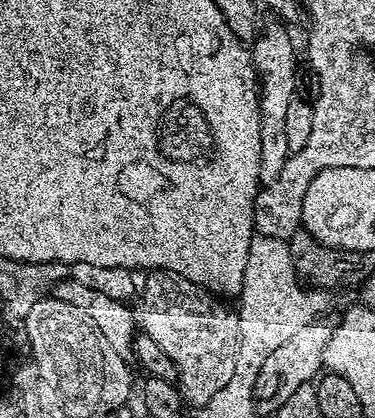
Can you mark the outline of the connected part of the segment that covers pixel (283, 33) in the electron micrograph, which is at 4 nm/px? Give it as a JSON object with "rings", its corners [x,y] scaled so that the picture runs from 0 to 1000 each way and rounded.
{"rings":[[[757,57],[717,60],[688,77],[669,108],[675,158],[696,227],[691,246],[691,428],[699,445],[733,438],[773,364],[765,352],[765,256],[789,234],[787,179],[797,163],[781,98]]]}

